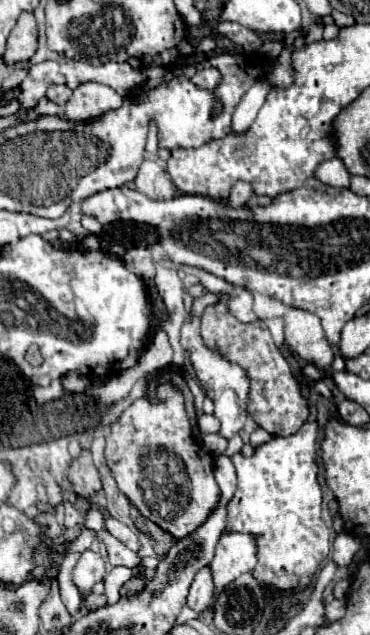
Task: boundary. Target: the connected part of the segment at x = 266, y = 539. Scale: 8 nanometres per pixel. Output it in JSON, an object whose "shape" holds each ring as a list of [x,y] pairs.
{"shape":[[[306,422],[296,434],[276,436],[270,442],[256,448],[252,458],[234,454],[232,462],[238,472],[238,486],[228,502],[228,530],[250,532],[258,536],[258,564],[254,576],[262,586],[270,590],[298,590],[308,586],[312,574],[330,556],[330,530],[322,522],[322,488],[318,484],[318,424]]]}

